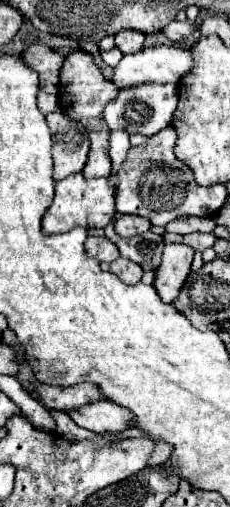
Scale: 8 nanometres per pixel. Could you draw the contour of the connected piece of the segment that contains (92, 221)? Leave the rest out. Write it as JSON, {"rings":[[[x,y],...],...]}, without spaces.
{"rings":[[[80,172],[72,174],[64,180],[56,182],[56,196],[52,206],[42,216],[42,232],[44,234],[62,234],[72,230],[74,226],[82,228],[106,228],[116,214],[114,206],[114,188],[110,178],[94,178],[86,180]]]}

